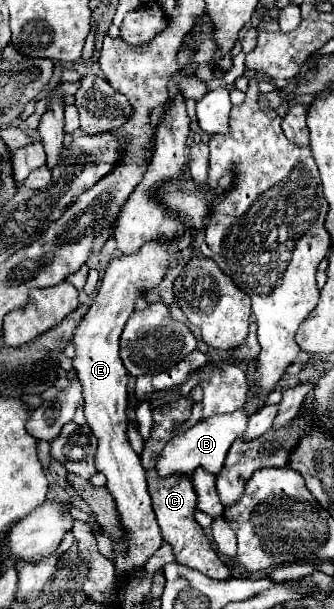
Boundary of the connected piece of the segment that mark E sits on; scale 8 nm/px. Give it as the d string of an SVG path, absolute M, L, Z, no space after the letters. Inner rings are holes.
M183 232L173 240L153 240L141 246L135 254L125 254L121 258L113 258L105 270L103 282L93 298L91 308L83 316L77 332L73 336L75 344L75 358L73 368L83 384L83 398L85 398L85 418L99 440L95 464L97 470L107 476L106 486L117 502L117 512L123 520L123 528L127 528L127 536L121 544L113 544L115 548L115 562L119 580L123 580L127 570L137 566L145 566L149 556L153 556L159 546L163 544L159 524L155 520L151 508L151 496L145 482L145 468L141 466L139 456L133 452L127 440L127 370L119 358L119 336L123 332L125 322L135 310L135 300L141 294L157 288L167 272L169 262L185 248L191 246L191 232Z

